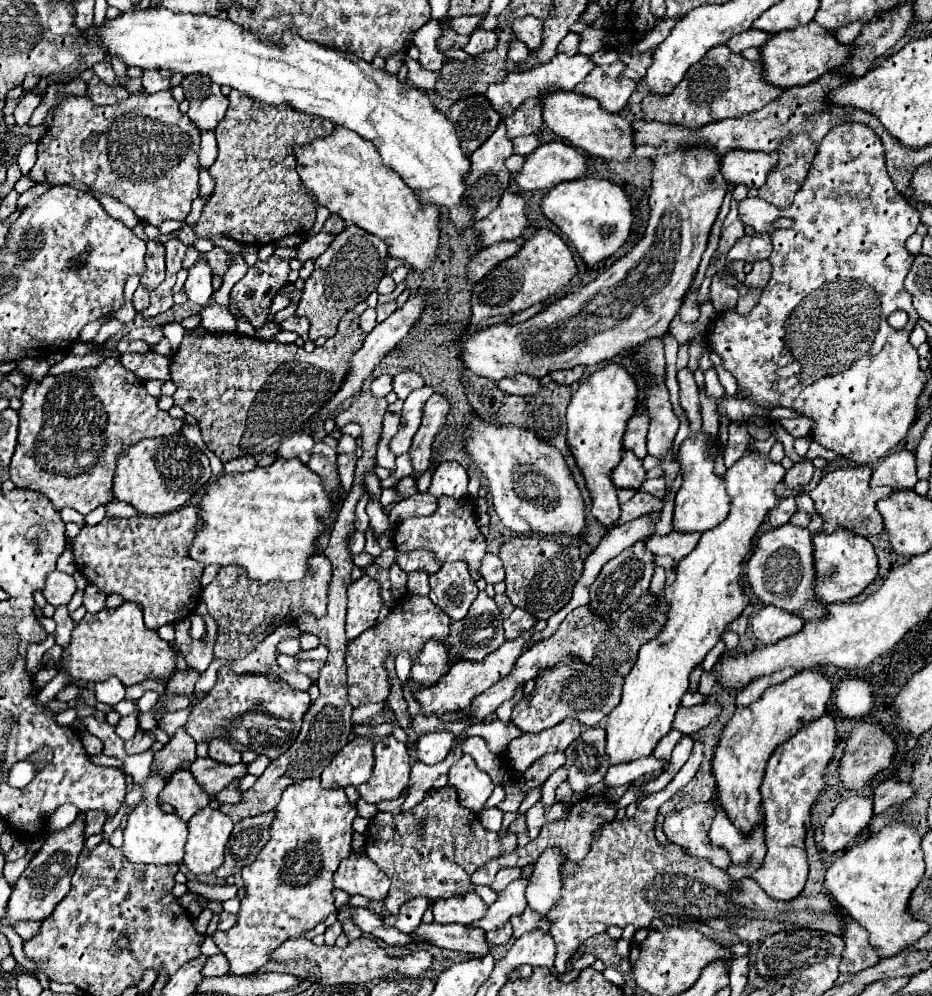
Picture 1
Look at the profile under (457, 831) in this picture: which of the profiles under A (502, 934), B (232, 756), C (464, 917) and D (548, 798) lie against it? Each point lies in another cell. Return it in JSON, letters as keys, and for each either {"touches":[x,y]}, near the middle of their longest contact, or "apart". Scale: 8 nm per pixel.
{"A":"apart","B":"apart","C":{"touches":[452,895]},"D":"apart"}

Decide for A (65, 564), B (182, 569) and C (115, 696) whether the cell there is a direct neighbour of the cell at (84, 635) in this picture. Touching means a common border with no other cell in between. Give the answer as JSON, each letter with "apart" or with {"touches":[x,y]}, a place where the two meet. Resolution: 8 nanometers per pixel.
{"A":"apart","B":{"touches":[142,613]},"C":{"touches":[108,679]}}

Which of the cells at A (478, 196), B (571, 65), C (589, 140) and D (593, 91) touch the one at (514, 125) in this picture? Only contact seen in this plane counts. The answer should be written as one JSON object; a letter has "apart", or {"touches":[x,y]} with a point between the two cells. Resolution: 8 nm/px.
{"A":{"touches":[506,130]},"B":{"touches":[522,103]},"C":{"touches":[541,113]},"D":"apart"}

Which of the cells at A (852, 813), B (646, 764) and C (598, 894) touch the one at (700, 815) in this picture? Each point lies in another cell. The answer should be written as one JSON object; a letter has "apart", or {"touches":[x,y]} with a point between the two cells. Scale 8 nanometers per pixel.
{"A":"apart","B":"apart","C":{"touches":[698,857]}}

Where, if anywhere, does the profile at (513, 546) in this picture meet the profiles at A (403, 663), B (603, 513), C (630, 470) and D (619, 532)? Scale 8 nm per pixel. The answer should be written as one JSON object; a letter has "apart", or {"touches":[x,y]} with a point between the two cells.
{"A":"apart","B":"apart","C":"apart","D":{"touches":[571,592]}}

